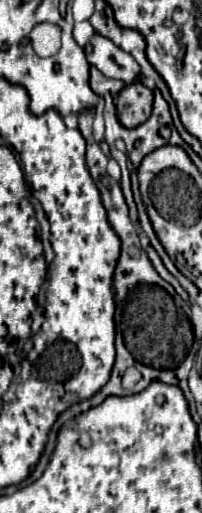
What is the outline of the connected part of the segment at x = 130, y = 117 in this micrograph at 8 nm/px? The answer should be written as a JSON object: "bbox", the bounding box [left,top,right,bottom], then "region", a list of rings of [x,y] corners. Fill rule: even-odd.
{"bbox":[116,82,152,128],"region":[[[142,82],[126,84],[116,98],[116,110],[124,128],[140,126],[152,112],[152,90]]]}

